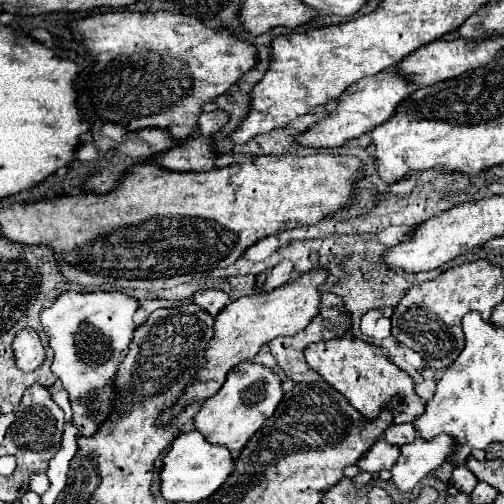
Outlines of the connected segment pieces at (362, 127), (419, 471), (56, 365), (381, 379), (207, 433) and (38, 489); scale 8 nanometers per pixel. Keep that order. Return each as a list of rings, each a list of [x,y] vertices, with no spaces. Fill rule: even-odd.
[[[395,70],[381,72],[369,78],[363,78],[349,86],[337,100],[337,106],[315,126],[307,128],[305,132],[295,136],[295,142],[301,146],[313,146],[313,148],[329,148],[329,146],[343,146],[347,140],[359,138],[361,134],[369,132],[373,126],[383,124],[391,118],[395,112],[395,106],[409,96],[409,84],[405,78],[397,76]]]
[[[445,434],[433,440],[417,438],[399,450],[397,464],[391,468],[391,482],[401,494],[409,494],[427,472],[449,462],[449,456],[453,456],[453,440]]]
[[[65,292],[41,310],[39,318],[55,354],[51,370],[63,382],[63,388],[69,392],[71,400],[87,396],[87,392],[101,388],[117,374],[135,332],[133,314],[137,306],[135,298],[121,292]],[[95,342],[105,344],[105,348],[93,348]]]
[[[355,338],[315,342],[307,346],[305,360],[367,420],[375,420],[379,412],[387,408],[389,412],[393,412],[393,424],[413,422],[415,416],[419,416],[425,408],[425,404],[415,392],[413,378],[407,372],[399,370],[393,362],[389,362],[385,352],[375,344],[367,344]]]
[[[241,362],[233,372],[229,372],[225,384],[221,390],[203,402],[199,412],[195,414],[195,430],[205,436],[211,444],[225,446],[229,452],[239,454],[239,450],[245,446],[245,442],[259,430],[259,426],[265,422],[265,418],[273,416],[279,400],[283,398],[279,376],[255,362]]]
[[[33,472],[33,476],[29,476],[29,490],[35,494],[43,494],[49,488],[49,480],[45,472]]]

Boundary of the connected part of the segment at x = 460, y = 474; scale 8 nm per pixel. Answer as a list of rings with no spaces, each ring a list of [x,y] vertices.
[[[459,466],[453,470],[453,476],[451,476],[451,484],[461,490],[461,492],[473,492],[475,484],[477,484],[477,478],[473,476],[473,472],[469,472],[469,468],[465,466]]]

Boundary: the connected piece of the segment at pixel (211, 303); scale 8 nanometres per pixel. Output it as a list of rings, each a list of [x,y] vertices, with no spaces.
[[[203,290],[203,292],[195,292],[193,296],[195,304],[201,306],[203,310],[209,310],[211,316],[217,316],[219,310],[231,302],[229,294],[225,294],[223,290]]]

